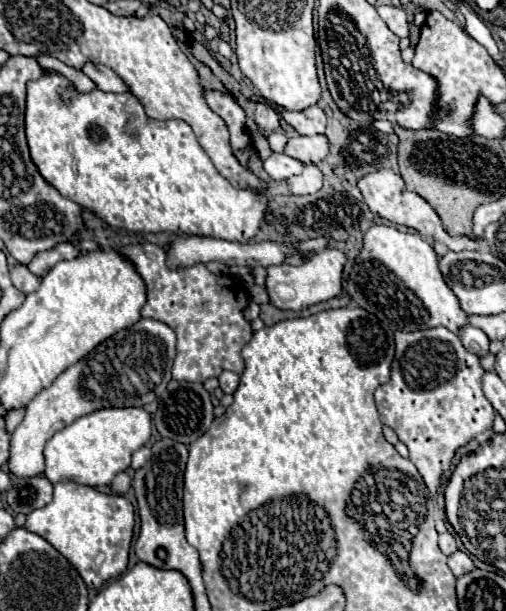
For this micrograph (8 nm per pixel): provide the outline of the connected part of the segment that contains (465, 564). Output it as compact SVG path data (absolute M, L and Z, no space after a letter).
M455 552L455 554L451 554L449 560L447 560L447 564L449 564L449 568L451 568L451 572L453 572L455 576L463 576L463 574L467 574L467 572L471 572L471 570L475 568L473 562L471 562L471 558L469 558L465 552Z

